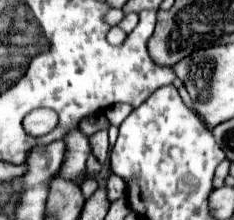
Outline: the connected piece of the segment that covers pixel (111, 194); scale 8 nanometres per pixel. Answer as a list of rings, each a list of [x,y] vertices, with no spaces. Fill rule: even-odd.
[[[112,174],[107,180],[106,189],[110,201],[126,196],[126,183],[115,174]]]

